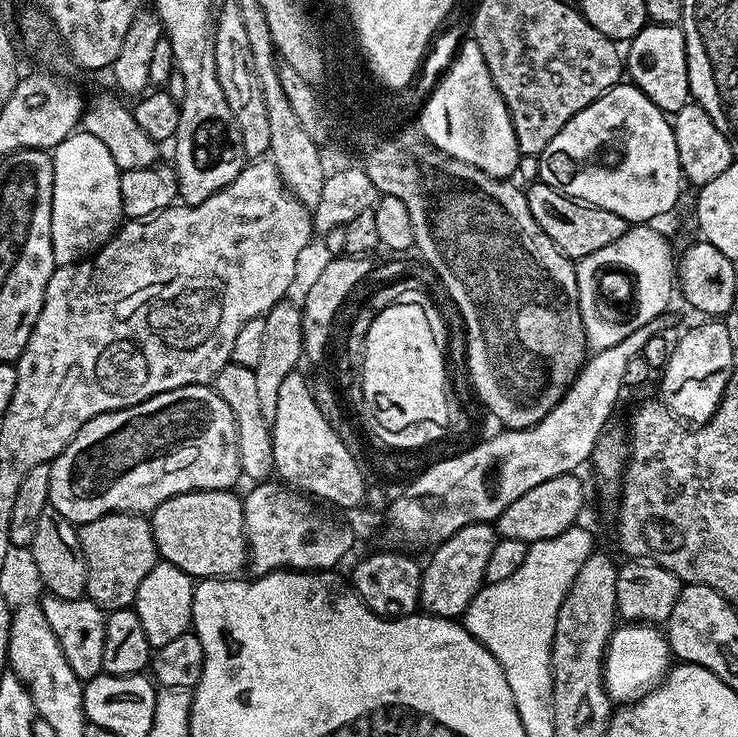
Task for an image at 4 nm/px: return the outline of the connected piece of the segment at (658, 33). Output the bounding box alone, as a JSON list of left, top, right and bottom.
[626,23,690,114]

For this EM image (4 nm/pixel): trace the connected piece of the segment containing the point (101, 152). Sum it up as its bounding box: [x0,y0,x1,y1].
[50,130,124,264]

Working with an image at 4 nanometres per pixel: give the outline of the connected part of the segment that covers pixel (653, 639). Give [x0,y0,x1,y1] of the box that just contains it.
[604,622,670,706]

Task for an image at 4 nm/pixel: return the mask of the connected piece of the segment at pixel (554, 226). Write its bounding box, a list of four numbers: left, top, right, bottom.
[524,182,630,262]

